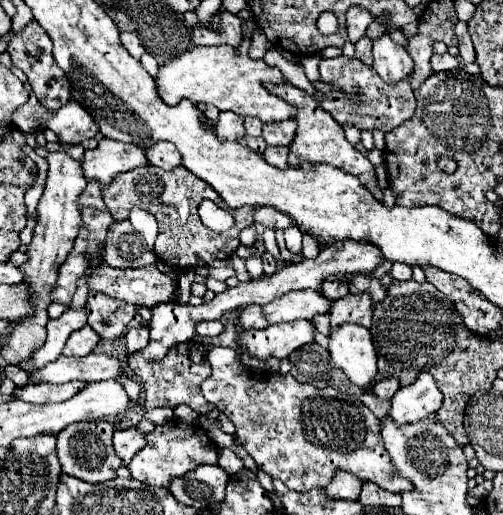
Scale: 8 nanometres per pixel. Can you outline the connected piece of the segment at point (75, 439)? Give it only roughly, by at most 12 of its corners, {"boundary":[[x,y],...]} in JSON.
{"boundary":[[79,422],[57,434],[69,476],[89,484],[121,466],[113,424]]}

